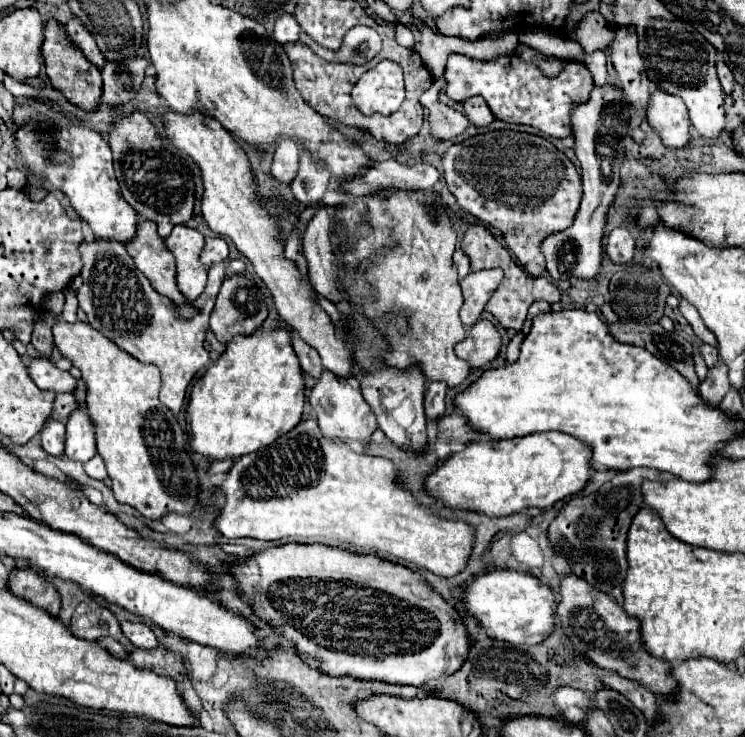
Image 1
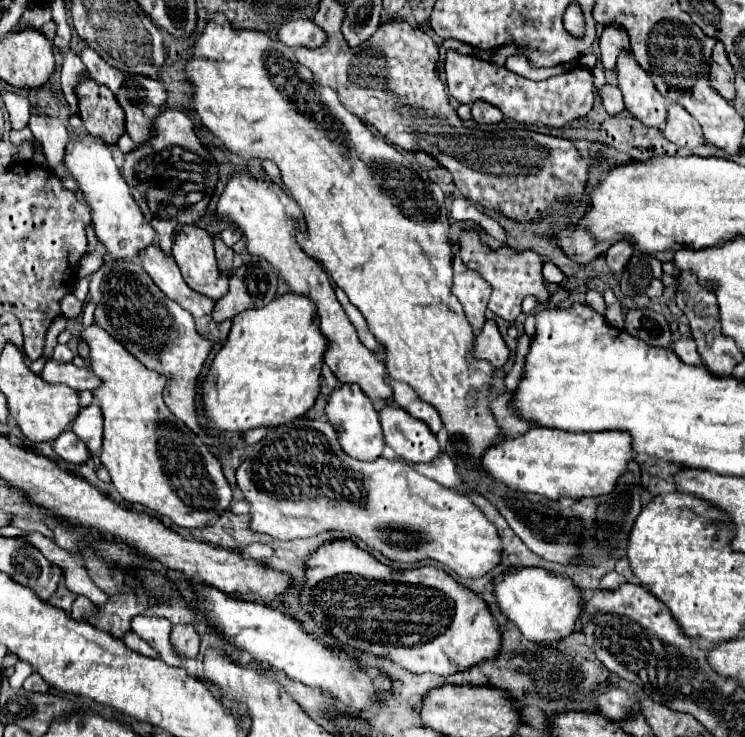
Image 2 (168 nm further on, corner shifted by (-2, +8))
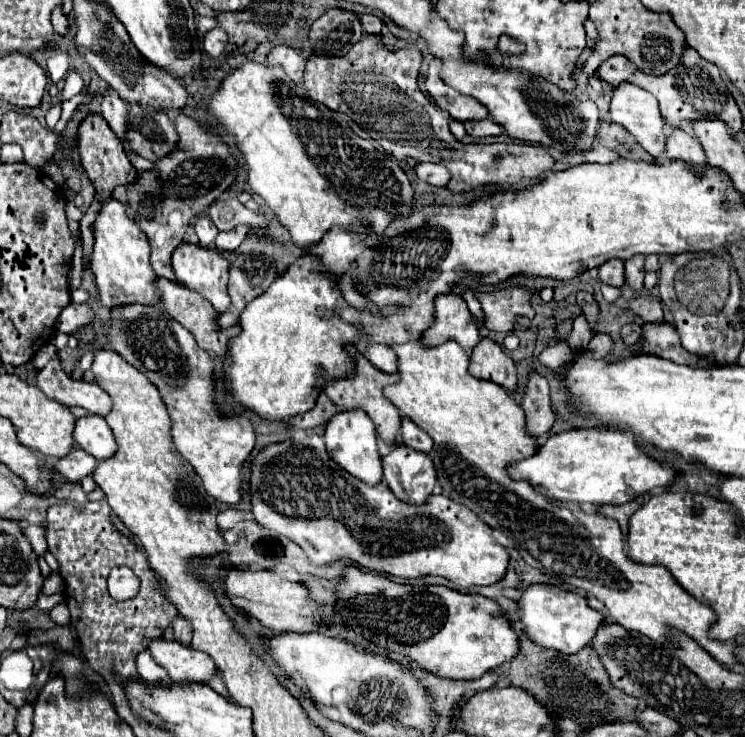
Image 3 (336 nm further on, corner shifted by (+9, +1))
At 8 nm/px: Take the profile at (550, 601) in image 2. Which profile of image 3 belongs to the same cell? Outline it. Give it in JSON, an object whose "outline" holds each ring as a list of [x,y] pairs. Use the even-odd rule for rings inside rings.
{"outline":[[[531,585],[519,599],[519,615],[533,643],[555,649],[563,655],[575,655],[593,641],[599,625],[607,623],[607,615],[587,605],[587,599],[551,585]]]}

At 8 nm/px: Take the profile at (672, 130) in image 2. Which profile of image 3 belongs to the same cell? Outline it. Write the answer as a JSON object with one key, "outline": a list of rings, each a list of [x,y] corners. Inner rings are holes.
{"outline":[[[675,129],[673,135],[667,139],[665,155],[669,161],[685,161],[685,163],[693,165],[697,175],[703,175],[703,171],[707,167],[707,159],[705,159],[699,139],[685,133],[683,129]]]}

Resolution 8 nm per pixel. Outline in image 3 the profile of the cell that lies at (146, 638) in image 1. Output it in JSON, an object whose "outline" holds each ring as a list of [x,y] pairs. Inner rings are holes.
{"outline":[[[155,639],[149,651],[175,683],[207,683],[217,673],[215,661],[209,655],[177,641]]]}

